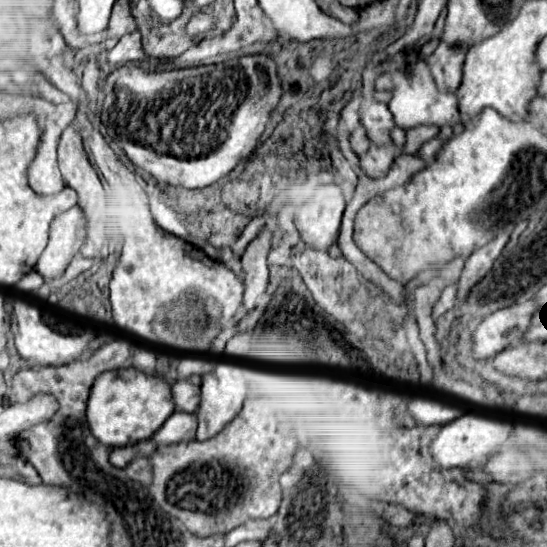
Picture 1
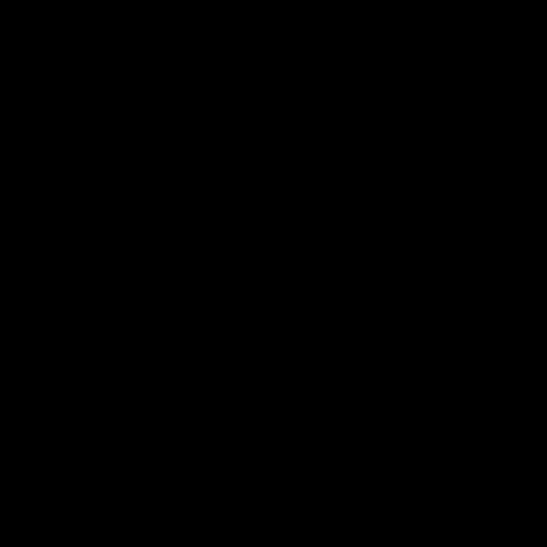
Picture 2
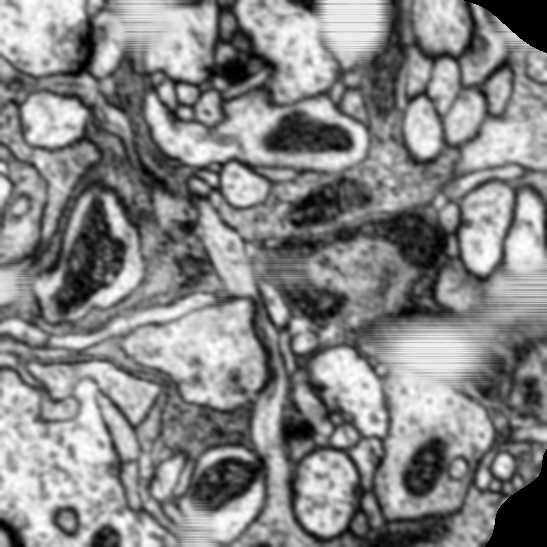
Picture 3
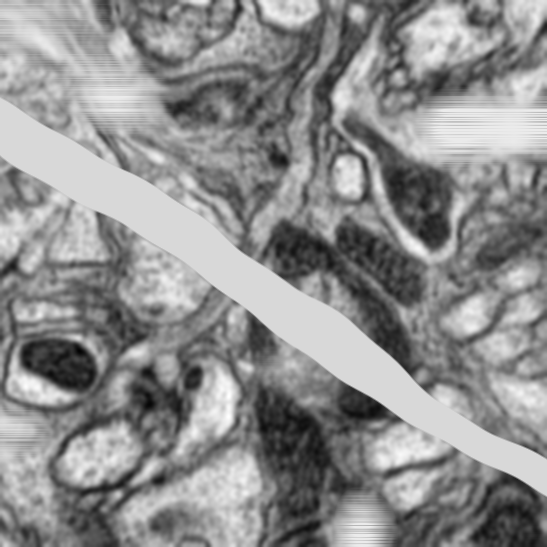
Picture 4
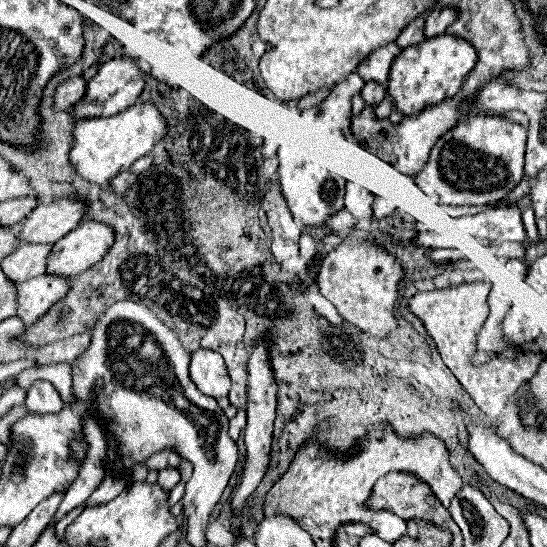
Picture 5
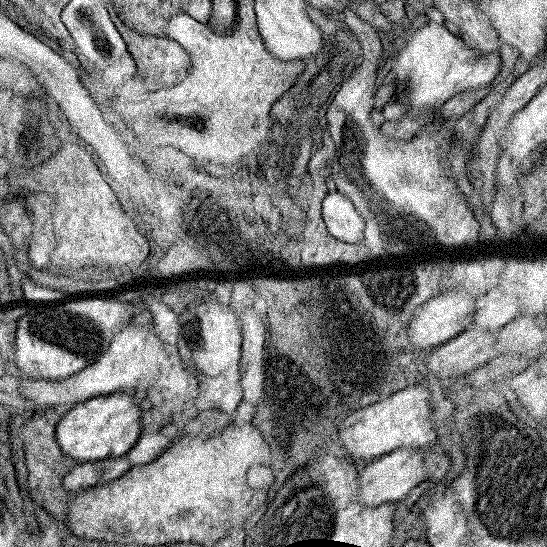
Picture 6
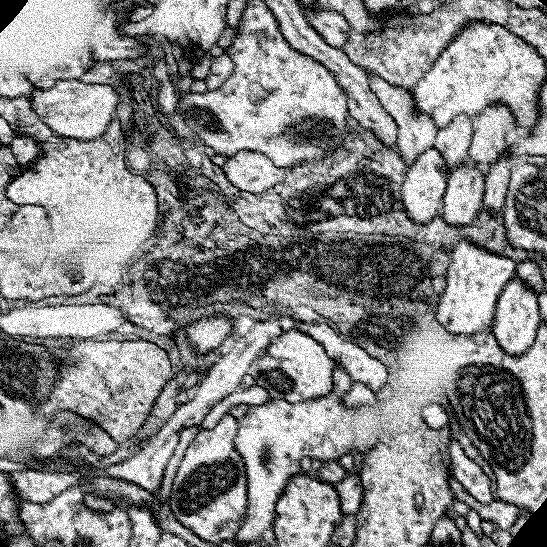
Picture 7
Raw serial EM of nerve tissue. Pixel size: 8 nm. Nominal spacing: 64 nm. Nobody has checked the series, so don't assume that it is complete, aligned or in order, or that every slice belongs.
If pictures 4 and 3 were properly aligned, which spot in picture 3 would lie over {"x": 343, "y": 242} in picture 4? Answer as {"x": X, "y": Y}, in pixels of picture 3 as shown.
{"x": 295, "y": 222}

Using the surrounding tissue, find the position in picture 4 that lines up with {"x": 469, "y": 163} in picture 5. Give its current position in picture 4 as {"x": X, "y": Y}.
{"x": 62, "y": 370}

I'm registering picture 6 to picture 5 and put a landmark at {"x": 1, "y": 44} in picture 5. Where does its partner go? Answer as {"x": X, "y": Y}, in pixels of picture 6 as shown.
{"x": 512, "y": 524}

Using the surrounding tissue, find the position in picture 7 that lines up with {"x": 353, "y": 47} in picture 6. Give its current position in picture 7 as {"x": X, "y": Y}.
{"x": 133, "y": 68}

